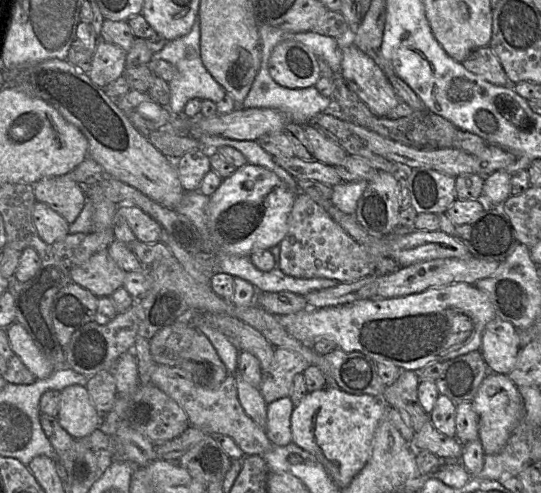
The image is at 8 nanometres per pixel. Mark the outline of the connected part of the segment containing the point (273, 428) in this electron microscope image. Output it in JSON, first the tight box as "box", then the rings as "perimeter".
{"box":[264,397,294,446],"perimeter":[[[289,397],[267,404],[267,421],[264,430],[273,445],[285,446],[292,442],[291,414],[294,406]]]}

